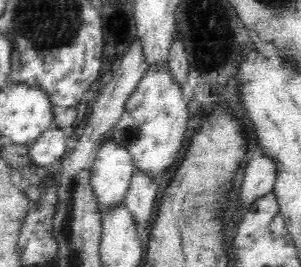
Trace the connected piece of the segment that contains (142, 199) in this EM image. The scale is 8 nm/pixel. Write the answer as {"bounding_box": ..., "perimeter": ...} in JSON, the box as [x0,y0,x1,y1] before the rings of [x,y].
{"bounding_box":[123,172,157,230],"perimeter":[[[135,172],[134,178],[124,198],[123,207],[133,218],[136,230],[146,230],[152,222],[152,214],[156,208],[157,185],[141,176],[141,172]]]}

